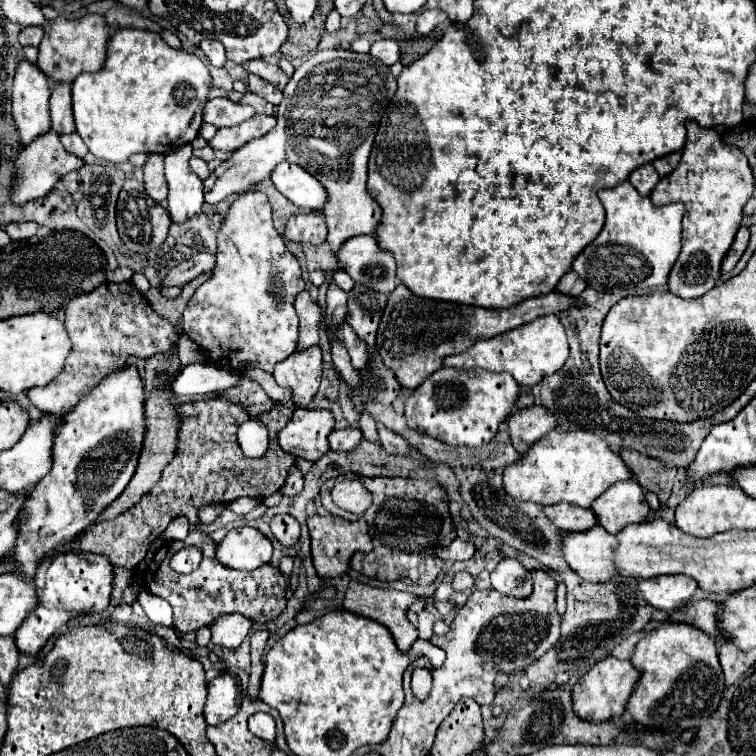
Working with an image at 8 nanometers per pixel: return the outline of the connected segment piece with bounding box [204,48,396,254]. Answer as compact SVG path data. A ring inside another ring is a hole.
M328 48L318 50L310 56L290 78L288 86L284 88L284 98L276 112L276 126L272 132L264 134L262 138L250 140L248 146L236 150L226 162L222 162L214 172L210 172L208 180L204 180L204 198L208 204L216 204L230 194L242 194L254 184L266 180L278 162L290 160L308 168L322 184L328 188L328 204L322 208L324 218L328 220L328 244L332 254L336 254L342 244L358 234L374 234L382 212L378 202L366 190L366 172L368 172L368 156L374 144L374 136L380 124L380 118L390 104L396 92L396 78L392 76L390 68L384 66L380 60L372 58L370 54L358 54L354 50L342 48Z

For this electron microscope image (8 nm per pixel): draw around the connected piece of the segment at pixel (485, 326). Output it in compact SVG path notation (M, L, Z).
M400 284L390 296L388 304L378 328L378 352L392 368L392 372L398 376L400 384L404 388L418 388L432 372L442 368L442 360L450 354L458 354L466 348L470 348L478 340L488 340L492 336L498 336L502 332L508 332L512 328L518 328L536 316L554 314L560 312L560 308L568 308L568 304L582 304L576 298L564 296L560 292L550 292L534 298L526 298L516 306L504 308L504 310L490 310L490 308L478 308L478 306L466 306L456 302L444 302L444 300L430 300L412 294L404 284Z

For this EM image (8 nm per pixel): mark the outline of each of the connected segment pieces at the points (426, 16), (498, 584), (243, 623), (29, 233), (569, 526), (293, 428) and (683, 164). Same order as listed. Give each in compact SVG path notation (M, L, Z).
M424 10L424 12L420 12L420 16L416 20L416 32L428 34L444 20L446 20L446 14L442 10Z
M504 558L490 574L492 588L514 598L528 598L532 594L530 570L516 558Z
M240 614L220 616L220 620L216 620L214 624L220 624L220 630L224 630L224 638L234 638L234 646L240 646L252 628L252 620Z
M12 222L12 224L8 224L6 226L6 232L8 232L8 236L12 238L12 240L28 240L28 238L32 238L32 236L36 236L36 232L38 232L38 224L36 222Z
M554 504L552 508L542 510L564 532L584 532L598 524L592 508L580 508L576 504Z
M296 408L292 420L280 430L278 442L284 452L316 462L328 452L328 434L334 428L334 416L330 410Z
M688 120L688 138L682 148L682 160L674 172L664 176L650 194L652 204L664 206L682 202L686 206L682 252L674 264L668 286L680 298L700 298L716 286L720 278L720 264L732 246L734 234L742 222L742 210L754 192L754 176L748 158L722 140L714 128L702 128L698 122Z

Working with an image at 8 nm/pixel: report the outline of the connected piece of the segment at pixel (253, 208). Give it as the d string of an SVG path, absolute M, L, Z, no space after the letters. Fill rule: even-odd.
M248 190L238 196L218 234L218 264L210 280L206 280L192 296L184 310L184 330L198 342L206 354L246 354L242 368L258 366L272 372L274 364L288 358L296 350L298 316L294 312L294 298L304 290L304 280L298 260L284 246L284 240L272 226L272 210L264 192Z

